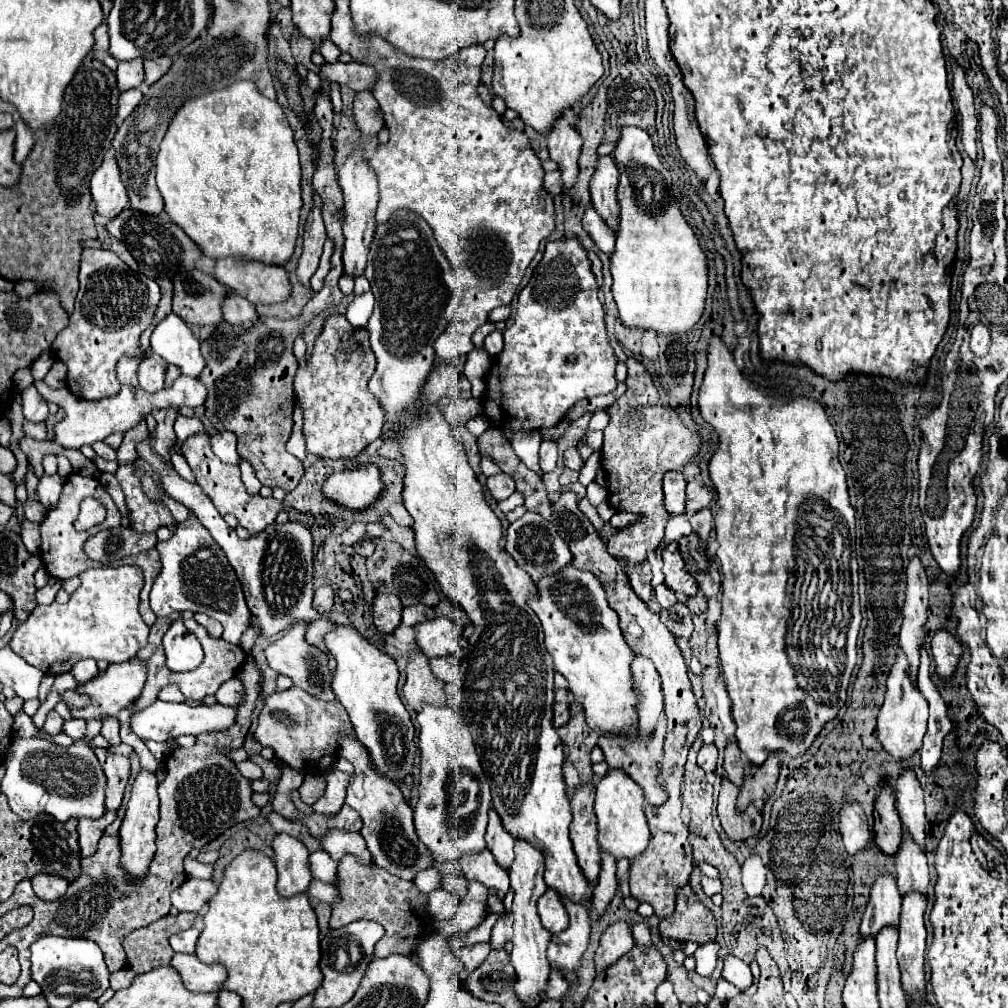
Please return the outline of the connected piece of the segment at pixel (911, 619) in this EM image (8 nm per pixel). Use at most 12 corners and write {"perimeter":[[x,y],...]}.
{"perimeter":[[918,557],[906,569],[900,649],[916,681],[928,615],[928,575]]}

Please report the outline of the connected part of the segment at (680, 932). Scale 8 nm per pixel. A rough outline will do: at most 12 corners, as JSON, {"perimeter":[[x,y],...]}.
{"perimeter":[[678,889],[676,911],[660,921],[666,941],[708,943],[716,921],[692,893]]}

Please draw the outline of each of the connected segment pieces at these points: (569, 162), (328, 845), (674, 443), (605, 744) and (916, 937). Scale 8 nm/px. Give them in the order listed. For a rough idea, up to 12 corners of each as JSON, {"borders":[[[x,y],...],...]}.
{"borders":[[[562,115],[546,135],[564,189],[578,177],[582,137]],[[332,829],[320,843],[334,861],[374,863],[360,833]],[[638,359],[610,405],[602,467],[638,525],[606,541],[620,563],[664,539],[664,473],[702,447]],[[602,735],[608,767],[626,771],[646,803],[666,801],[658,763],[644,739]],[[902,899],[898,963],[906,997],[926,1001],[928,901]]]}

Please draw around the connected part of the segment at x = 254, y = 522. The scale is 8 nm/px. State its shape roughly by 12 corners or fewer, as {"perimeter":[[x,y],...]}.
{"perimeter":[[204,433],[182,443],[196,483],[220,515],[252,535],[282,511],[248,495],[240,469],[222,463]]}

